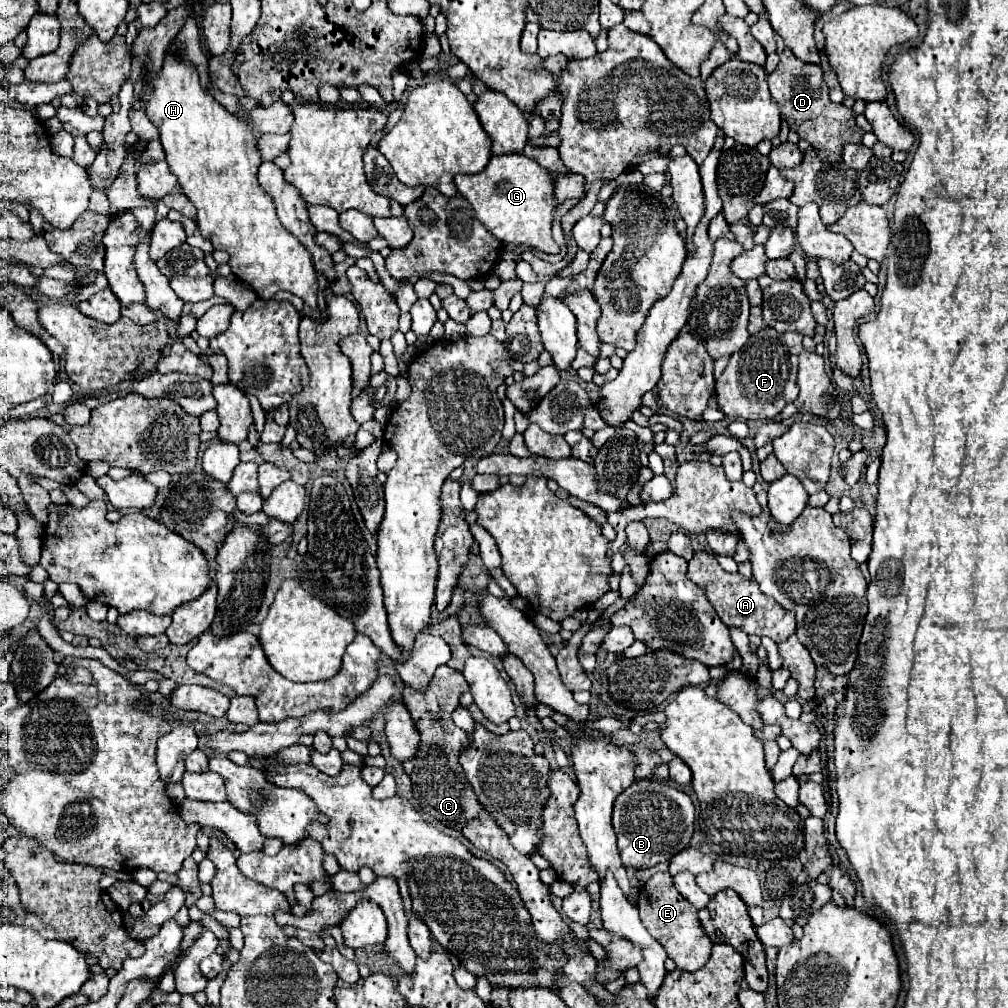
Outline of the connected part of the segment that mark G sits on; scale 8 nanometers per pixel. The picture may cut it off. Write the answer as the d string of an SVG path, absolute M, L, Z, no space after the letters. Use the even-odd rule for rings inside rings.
M524 154L492 156L488 166L472 176L458 174L454 178L458 192L472 204L476 218L490 230L500 242L528 244L544 252L556 254L560 246L552 238L552 208L554 208L554 188L550 172L538 166Z

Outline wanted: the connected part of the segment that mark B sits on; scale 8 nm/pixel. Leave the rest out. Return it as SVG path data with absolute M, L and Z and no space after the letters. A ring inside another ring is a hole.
M636 780L616 798L612 824L624 866L646 870L672 860L688 846L694 832L694 804L676 786L656 780Z

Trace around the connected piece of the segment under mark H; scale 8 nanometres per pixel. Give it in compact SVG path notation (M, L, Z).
M166 54L166 66L160 74L154 74L154 78L150 78L150 84L154 92L148 96L146 114L160 130L160 142L170 172L174 172L182 192L198 210L196 222L200 234L212 242L214 250L226 250L230 254L228 264L232 268L232 274L250 284L258 298L274 298L276 292L284 290L300 296L312 310L318 310L318 284L312 258L306 248L278 222L272 198L260 188L256 180L256 172L262 164L262 158L258 154L256 136L252 128L246 124L246 120L240 120L238 116L230 114L224 106L220 106L200 86L198 72L194 72L192 66L186 66L186 62L174 62L170 54Z

